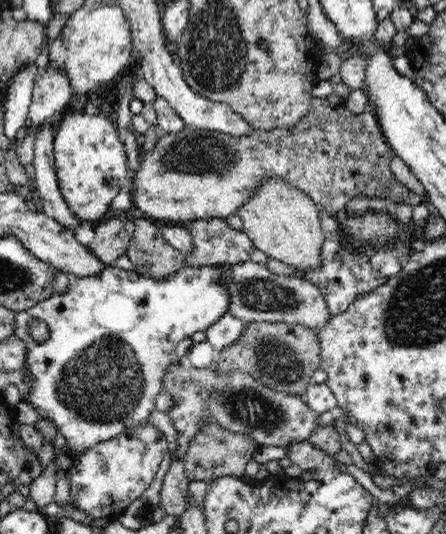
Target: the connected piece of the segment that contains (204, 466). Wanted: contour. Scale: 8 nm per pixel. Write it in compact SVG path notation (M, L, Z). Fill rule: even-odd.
M206 425L195 436L195 440L189 444L187 453L184 454L182 460L190 481L213 480L225 475L239 477L244 474L247 462L253 460L258 448L259 445L254 444L253 440L247 436L226 432L226 430L219 429L217 425Z

